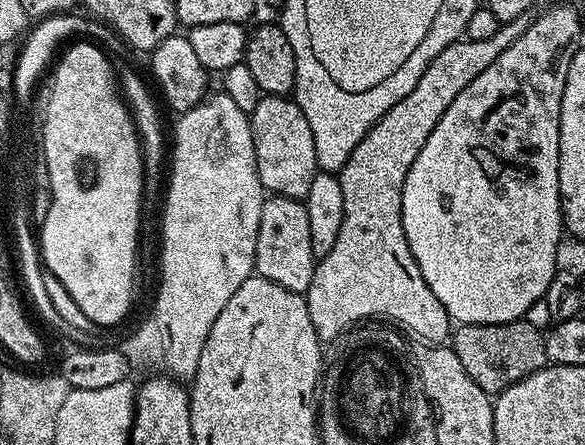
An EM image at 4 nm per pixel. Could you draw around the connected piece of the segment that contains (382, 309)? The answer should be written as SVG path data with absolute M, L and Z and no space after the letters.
M514 19L511 23L501 23L494 37L461 37L446 49L442 49L442 53L438 53L438 57L430 61L426 73L418 77L418 85L414 85L414 89L410 89L410 93L406 93L406 97L402 97L402 101L398 101L394 109L386 112L373 125L370 133L366 133L362 141L358 141L354 153L350 153L346 165L338 173L344 198L342 229L338 229L338 241L334 241L334 249L319 256L310 289L306 293L310 321L314 321L314 329L321 341L328 341L335 335L343 336L351 323L368 319L371 315L385 315L386 318L393 319L397 328L403 329L409 336L417 335L424 339L420 341L428 345L440 345L449 338L448 310L444 308L442 301L438 301L438 297L434 297L434 293L430 293L430 285L426 285L402 229L402 185L406 181L410 165L414 165L418 153L422 153L426 137L434 133L434 125L442 121L442 113L450 109L454 97L458 97L458 93L462 93L462 89L466 89L466 85L470 85L470 81L474 81L474 77L478 77L482 69L490 69L490 65L494 65L494 61L498 61L498 57L502 57L502 53L506 53L506 49L510 49L510 45L514 45L514 41L518 41L518 37L522 37L527 28L528 23L524 19Z

